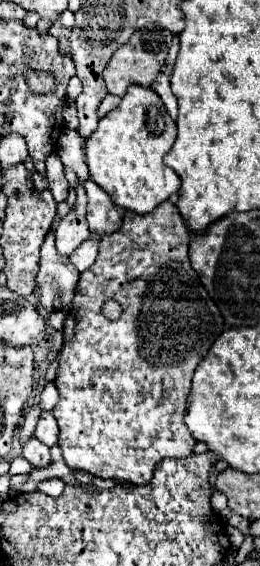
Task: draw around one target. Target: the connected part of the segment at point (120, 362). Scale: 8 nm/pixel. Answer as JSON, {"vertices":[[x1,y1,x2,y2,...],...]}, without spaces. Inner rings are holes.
{"vertices":[[169,201,157,205,147,215,127,211,125,219,123,219,123,227,111,235,105,235,99,241,99,255,97,255,95,263,87,271,81,273,79,289,75,293,75,299,67,311,67,319,63,325,65,341,63,341,63,347,59,353,59,367,57,367,57,377,55,377,55,387,59,391,59,403,51,411,59,425,59,447,63,451,63,459,69,465,69,469,73,469,73,471,79,469,79,471,91,473,93,477,101,477,101,479,117,479,121,483,147,485,153,479,153,473,155,473,155,467,159,461,163,461,167,457,193,455,193,447,197,441,193,439,193,435,187,431,187,425,183,423,187,395,191,391,191,379,193,379,195,367,201,363,203,355,207,355,207,351,211,349,211,343,215,343,215,339,223,333,225,323,223,323,223,317,221,317,217,305,207,295,207,291,203,289,203,285,199,281,199,275,195,273,195,269,189,263,189,255,187,255,189,241,191,241,191,235,189,235,187,227,183,225,183,219,181,219,177,207],[109,299,115,299,121,305,123,315,117,321,111,321,103,315,103,303]]}

